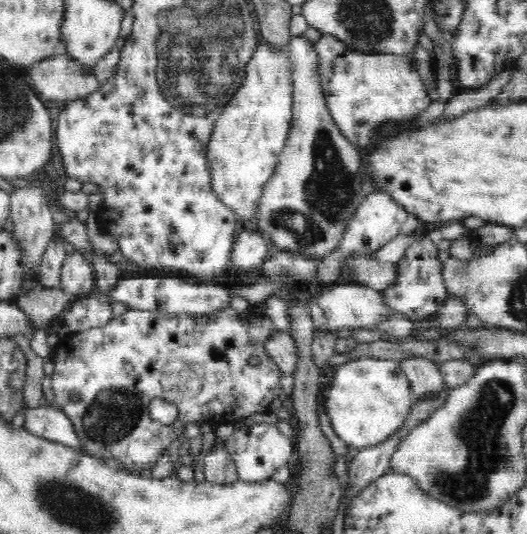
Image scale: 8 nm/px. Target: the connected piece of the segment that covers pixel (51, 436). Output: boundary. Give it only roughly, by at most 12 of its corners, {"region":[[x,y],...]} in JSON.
{"region":[[54,405],[21,410],[29,433],[85,453]]}

